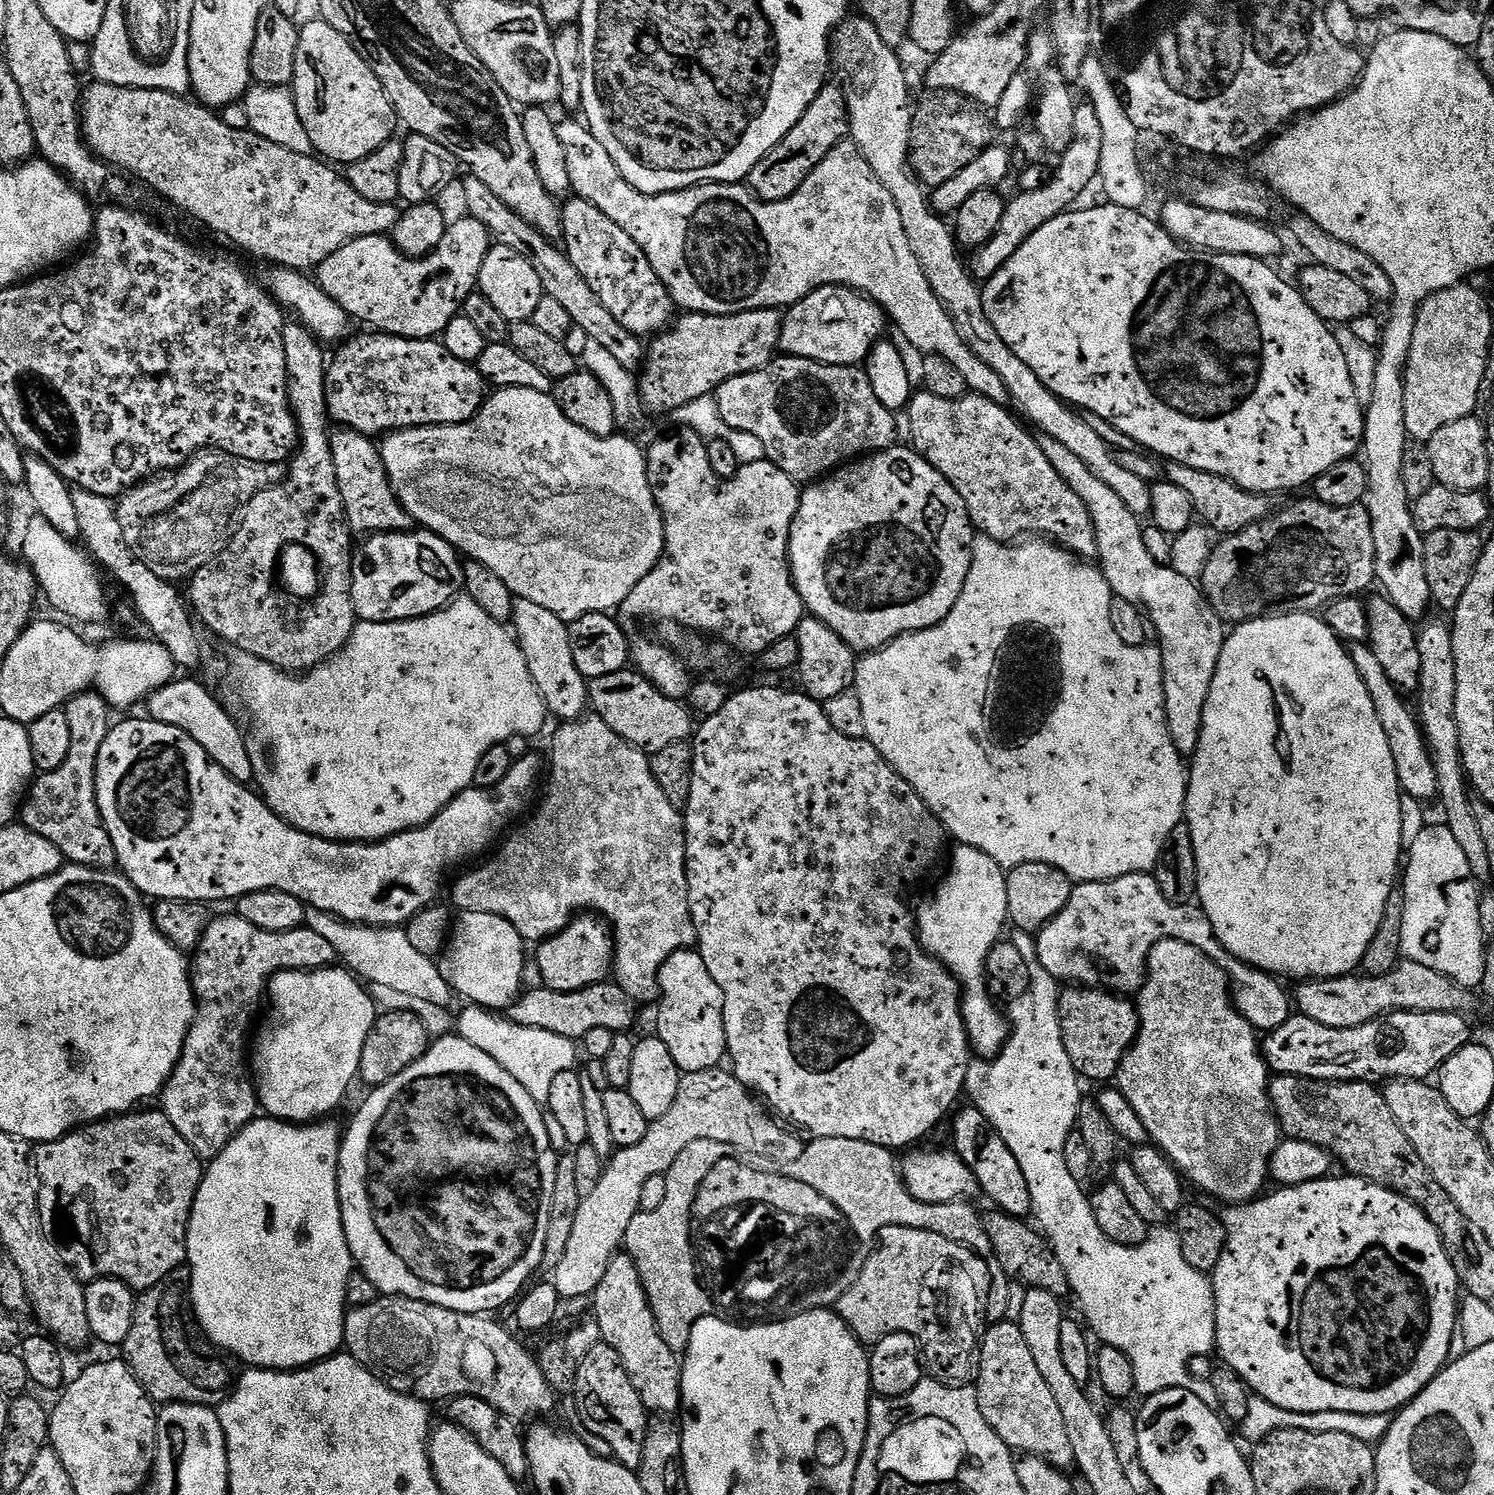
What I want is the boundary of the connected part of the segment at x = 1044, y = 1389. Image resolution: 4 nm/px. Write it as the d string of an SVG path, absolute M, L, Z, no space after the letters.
M996 1322L985 1331L980 1341L978 1359L980 1370L974 1381L978 1410L982 1410L982 1418L996 1431L998 1438L1006 1442L1013 1453L1026 1456L1037 1456L1061 1470L1071 1469L1076 1463L1074 1450L1070 1448L1070 1434L1066 1434L1066 1422L1062 1422L1062 1410L1058 1410L1058 1402L1050 1386L1042 1379L1041 1372L1034 1362L1030 1345L1023 1336L1019 1323Z

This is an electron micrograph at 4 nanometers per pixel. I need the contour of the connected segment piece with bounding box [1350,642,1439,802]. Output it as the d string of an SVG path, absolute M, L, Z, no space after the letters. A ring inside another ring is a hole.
M1356 642L1351 645L1350 651L1354 666L1358 666L1358 674L1362 674L1362 682L1366 682L1366 690L1370 690L1378 722L1382 722L1382 730L1386 730L1386 742L1390 742L1390 754L1394 754L1394 770L1398 770L1401 793L1423 802L1435 801L1439 790L1438 774L1434 770L1432 754L1428 750L1427 741L1424 740L1424 731L1420 728L1417 713L1408 709L1408 704L1404 701L1407 699L1400 689L1392 685L1390 678L1386 678L1386 670L1382 670L1378 658L1374 658L1371 646Z

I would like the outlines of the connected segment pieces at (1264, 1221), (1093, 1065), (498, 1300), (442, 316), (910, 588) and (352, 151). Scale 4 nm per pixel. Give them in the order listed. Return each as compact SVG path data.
M1347 1174L1329 1175L1323 1180L1315 1180L1314 1182L1306 1182L1298 1186L1290 1186L1289 1188L1280 1186L1275 1190L1269 1191L1267 1194L1261 1195L1259 1198L1248 1201L1247 1204L1234 1204L1225 1207L1219 1213L1219 1218L1224 1223L1224 1229L1228 1237L1226 1238L1226 1246L1222 1250L1222 1258L1218 1262L1216 1271L1211 1273L1212 1293L1216 1299L1216 1346L1215 1351L1220 1352L1223 1367L1234 1370L1239 1374L1240 1379L1248 1386L1249 1393L1261 1396L1266 1402L1270 1402L1274 1406L1278 1406L1282 1410L1290 1410L1291 1412L1301 1412L1302 1414L1318 1414L1319 1412L1349 1412L1350 1414L1395 1414L1401 1408L1405 1408L1417 1394L1430 1383L1439 1372L1449 1363L1450 1346L1454 1334L1458 1330L1458 1297L1461 1295L1462 1285L1454 1262L1450 1262L1450 1258L1446 1254L1446 1246L1442 1242L1442 1238L1438 1234L1438 1230L1434 1226L1434 1222L1430 1222L1430 1218L1426 1218L1426 1214L1417 1204L1407 1200L1405 1196L1400 1196L1396 1192L1391 1192L1389 1188L1384 1188L1380 1184L1375 1184L1369 1180L1364 1180L1361 1176L1350 1176Z
M1068 986L1060 997L1060 1025L1077 1073L1085 1081L1108 1080L1119 1073L1124 1056L1140 1033L1140 1013L1131 999L1111 990Z
M459 1034L444 1036L437 1044L435 1041L425 1052L424 1057L418 1062L414 1062L406 1070L402 1070L402 1074L398 1074L398 1078L394 1078L385 1084L377 1084L369 1092L372 1093L365 1098L364 1105L357 1110L352 1125L346 1128L340 1142L340 1209L342 1210L342 1222L346 1230L346 1242L350 1246L350 1254L355 1267L364 1272L366 1278L370 1278L370 1282L374 1282L374 1286L378 1286L378 1290L385 1296L405 1296L411 1300L421 1300L427 1304L442 1306L446 1310L473 1314L492 1314L495 1313L495 1308L500 1308L503 1304L510 1303L509 1305L511 1305L525 1291L526 1285L533 1279L531 1276L538 1272L540 1268L542 1254L546 1250L546 1230L550 1230L550 1210L554 1206L558 1152L552 1149L552 1136L548 1133L550 1124L542 1111L541 1105L536 1104L534 1098L530 1098L528 1091L522 1086L522 1082L518 1082L506 1070L502 1070L502 1066L498 1066L498 1062L494 1062L494 1058L490 1058L490 1054L482 1054L482 1050L478 1050L478 1046L470 1046L470 1042L466 1042Z
M474 218L449 223L442 242L428 256L419 258L403 256L387 235L358 238L342 250L334 250L330 258L315 269L314 279L324 293L353 321L361 320L364 326L377 332L388 332L407 340L431 340L439 337L454 317L461 315L466 298L477 291L480 282L482 262L490 247L488 227Z
M893 446L887 448L885 452L873 452L823 477L819 482L805 487L800 498L799 514L793 524L789 559L792 565L792 579L796 583L798 594L804 599L805 609L817 620L826 622L830 630L839 633L857 654L877 652L887 646L891 640L897 640L907 632L921 632L938 626L954 610L958 598L964 593L964 583L972 569L974 525L966 502L960 497L958 490L954 490L949 480L925 456L921 456L911 447L900 447Z
M323 18L315 19L300 28L298 58L294 58L294 78L290 87L298 106L298 118L302 118L302 127L310 137L313 153L333 165L347 166L374 154L378 146L393 139L397 135L398 117L382 82L374 70L370 70L362 54L358 54L351 42L334 30L334 26L327 24Z

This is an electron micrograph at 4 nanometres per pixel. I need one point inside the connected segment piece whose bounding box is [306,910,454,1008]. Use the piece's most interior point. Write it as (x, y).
(384, 956)

